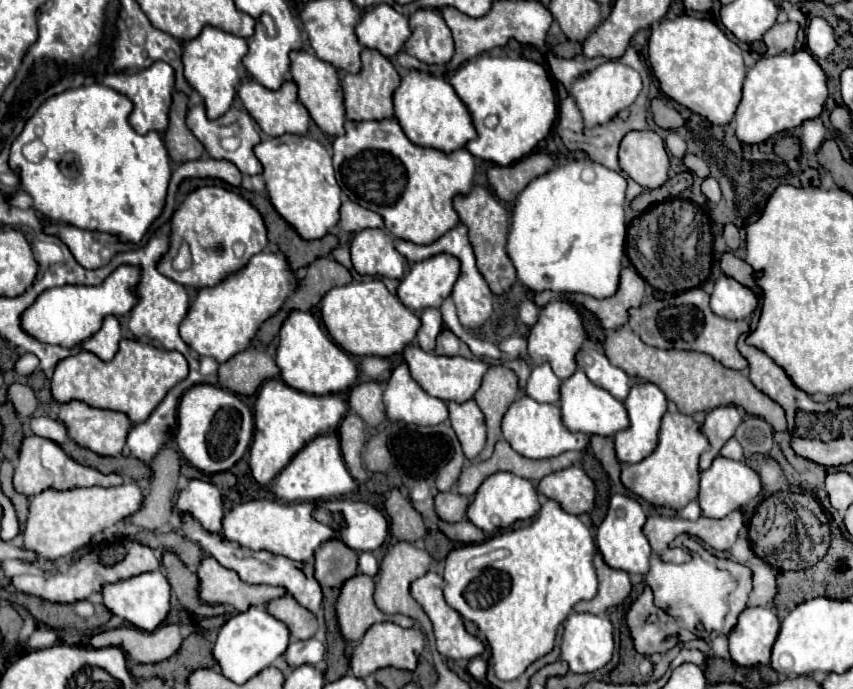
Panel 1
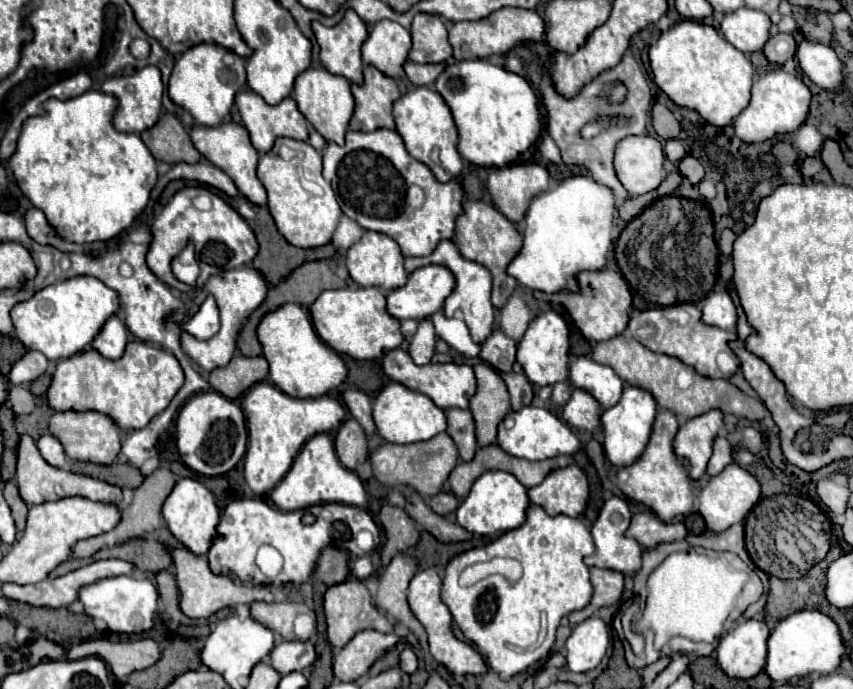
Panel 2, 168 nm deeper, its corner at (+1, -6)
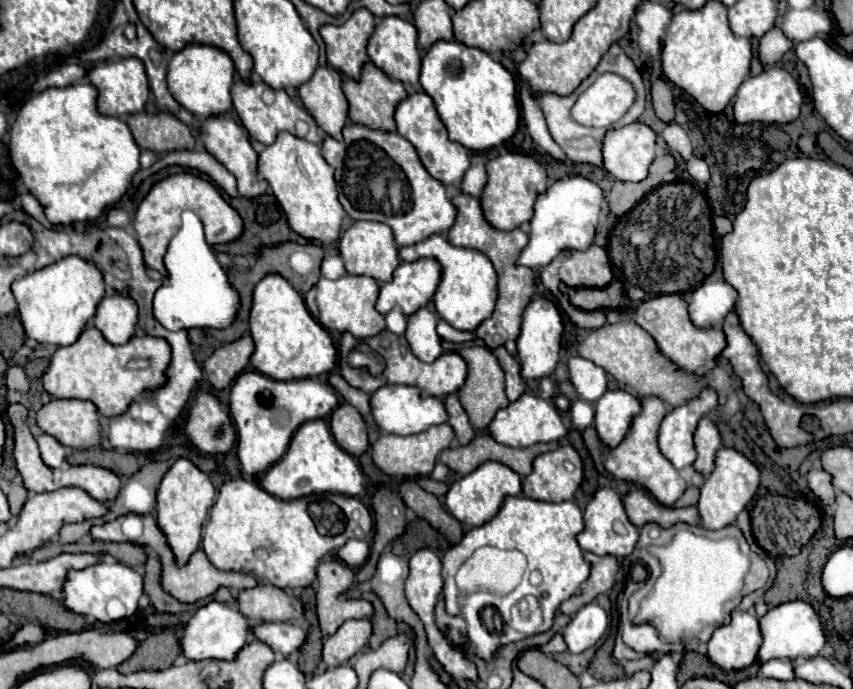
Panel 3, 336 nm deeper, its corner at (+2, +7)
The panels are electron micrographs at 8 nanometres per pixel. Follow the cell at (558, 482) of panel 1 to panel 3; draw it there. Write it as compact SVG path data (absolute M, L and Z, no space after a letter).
M572 445L534 459L534 471L524 477L524 495L538 501L570 501L582 483L582 461Z

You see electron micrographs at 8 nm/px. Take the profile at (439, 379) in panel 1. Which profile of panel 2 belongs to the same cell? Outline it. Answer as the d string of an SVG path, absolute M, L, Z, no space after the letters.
M401 348L391 350L385 358L381 358L379 364L381 364L383 374L391 382L399 382L409 390L415 390L415 392L421 392L421 394L429 396L435 402L435 406L439 406L441 410L467 408L469 398L475 394L475 374L473 374L473 368L467 366L467 364L427 364L427 366L417 366L417 364L413 364L411 356Z

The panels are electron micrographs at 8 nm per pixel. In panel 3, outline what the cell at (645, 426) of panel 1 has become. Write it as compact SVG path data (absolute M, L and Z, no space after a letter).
M624 389L606 391L596 403L594 413L594 425L602 443L616 447L624 439L624 433L628 433L628 421L640 413L640 397Z

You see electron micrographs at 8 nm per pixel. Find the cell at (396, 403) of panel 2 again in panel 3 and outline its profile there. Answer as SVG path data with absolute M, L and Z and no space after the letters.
M384 385L370 397L372 405L372 415L378 427L386 433L394 435L414 435L420 431L426 431L432 425L446 423L448 413L444 409L442 399L438 397L424 397L420 389L410 387L410 385Z

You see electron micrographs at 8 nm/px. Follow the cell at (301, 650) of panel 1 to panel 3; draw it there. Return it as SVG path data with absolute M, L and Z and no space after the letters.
M264 623L256 625L252 631L258 641L266 643L274 653L284 657L298 651L306 641L306 631L290 623Z

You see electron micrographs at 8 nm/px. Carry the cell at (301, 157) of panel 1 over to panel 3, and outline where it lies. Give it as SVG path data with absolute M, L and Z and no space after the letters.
M284 131L258 155L258 173L260 179L270 183L292 231L320 243L334 243L338 239L344 209L338 201L334 169L322 159L318 145Z

